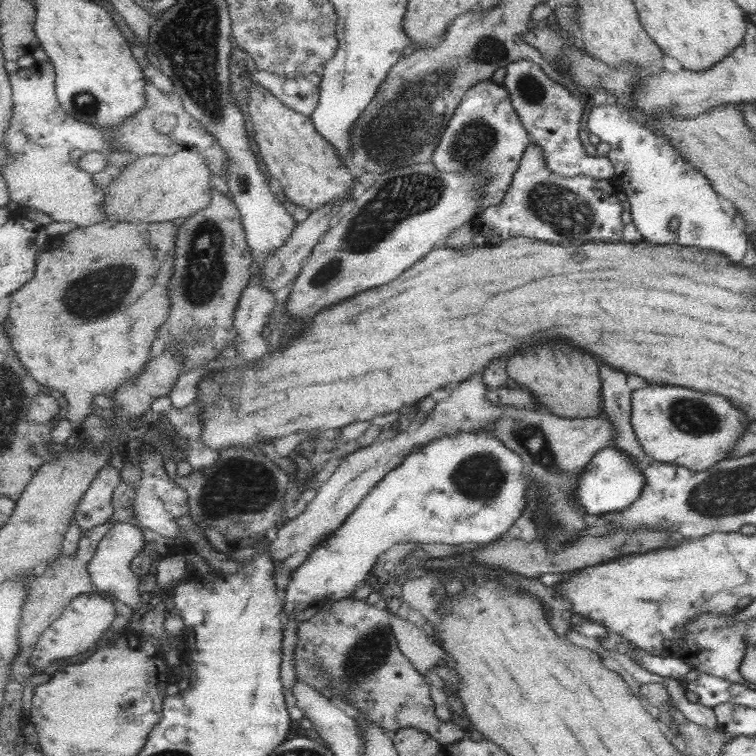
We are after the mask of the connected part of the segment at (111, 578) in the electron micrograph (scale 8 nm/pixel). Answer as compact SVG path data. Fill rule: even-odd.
M117 522L111 525L111 530L105 534L99 543L94 559L89 563L89 573L92 581L102 591L109 592L122 603L133 609L134 612L141 608L141 590L137 573L132 569L133 560L144 550L146 538L141 526L129 524L129 522Z

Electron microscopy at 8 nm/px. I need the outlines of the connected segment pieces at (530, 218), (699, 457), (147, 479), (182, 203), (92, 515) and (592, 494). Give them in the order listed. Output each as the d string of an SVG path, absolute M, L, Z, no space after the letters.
M531 142L525 151L512 186L501 204L487 207L478 216L478 230L490 244L526 236L561 246L583 242L622 242L623 206L613 180L594 177L564 177L552 172L543 147Z
M653 386L632 392L632 425L644 451L655 460L683 465L693 472L704 471L729 458L739 435L748 427L749 418L735 410L723 396L695 392L677 386Z
M147 452L143 454L143 484L137 492L134 502L134 513L141 526L150 528L153 532L167 538L175 538L177 543L182 543L179 524L177 520L190 512L189 492L177 479L171 481L165 468L161 454Z
M181 150L171 156L138 157L121 175L113 175L106 211L110 218L126 223L169 222L192 216L212 203L213 174L198 150Z
M109 464L98 472L74 516L81 537L92 528L108 525L115 511L113 495L121 483L121 471Z
M605 447L599 451L580 476L580 485L576 488L576 502L588 514L604 515L608 512L623 511L631 507L640 498L644 490L646 478L627 452L615 447Z

